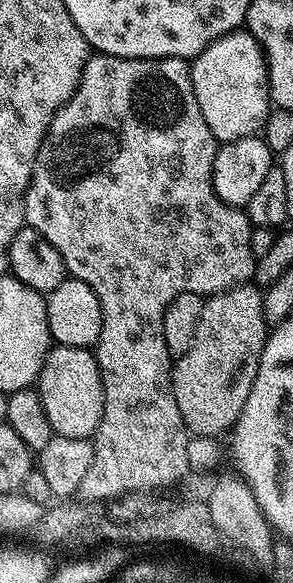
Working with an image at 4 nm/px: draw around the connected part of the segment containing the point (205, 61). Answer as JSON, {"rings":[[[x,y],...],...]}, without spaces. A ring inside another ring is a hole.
{"rings":[[[246,30],[212,40],[201,55],[194,57],[191,81],[197,106],[201,106],[201,114],[205,114],[205,122],[219,142],[256,135],[273,107],[271,89],[267,87],[267,57],[255,35]]]}

